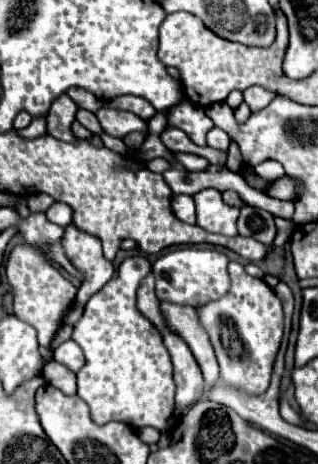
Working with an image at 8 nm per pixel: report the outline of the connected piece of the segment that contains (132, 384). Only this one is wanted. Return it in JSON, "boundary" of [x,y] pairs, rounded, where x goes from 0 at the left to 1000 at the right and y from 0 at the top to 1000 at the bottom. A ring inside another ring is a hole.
{"boundary":[[[409,552],[396,556],[365,599],[346,599],[314,629],[302,629],[270,664],[258,685],[239,694],[226,728],[233,737],[264,754],[270,784],[245,802],[245,853],[277,871],[283,901],[302,914],[340,914],[340,909],[390,909],[421,922],[478,918],[497,927],[522,927],[522,909],[547,892],[547,849],[553,828],[541,819],[541,776],[535,763],[509,737],[509,720],[484,707],[484,698],[434,668],[428,659],[428,634],[447,612],[447,603],[478,586],[478,569],[459,552]]]}

